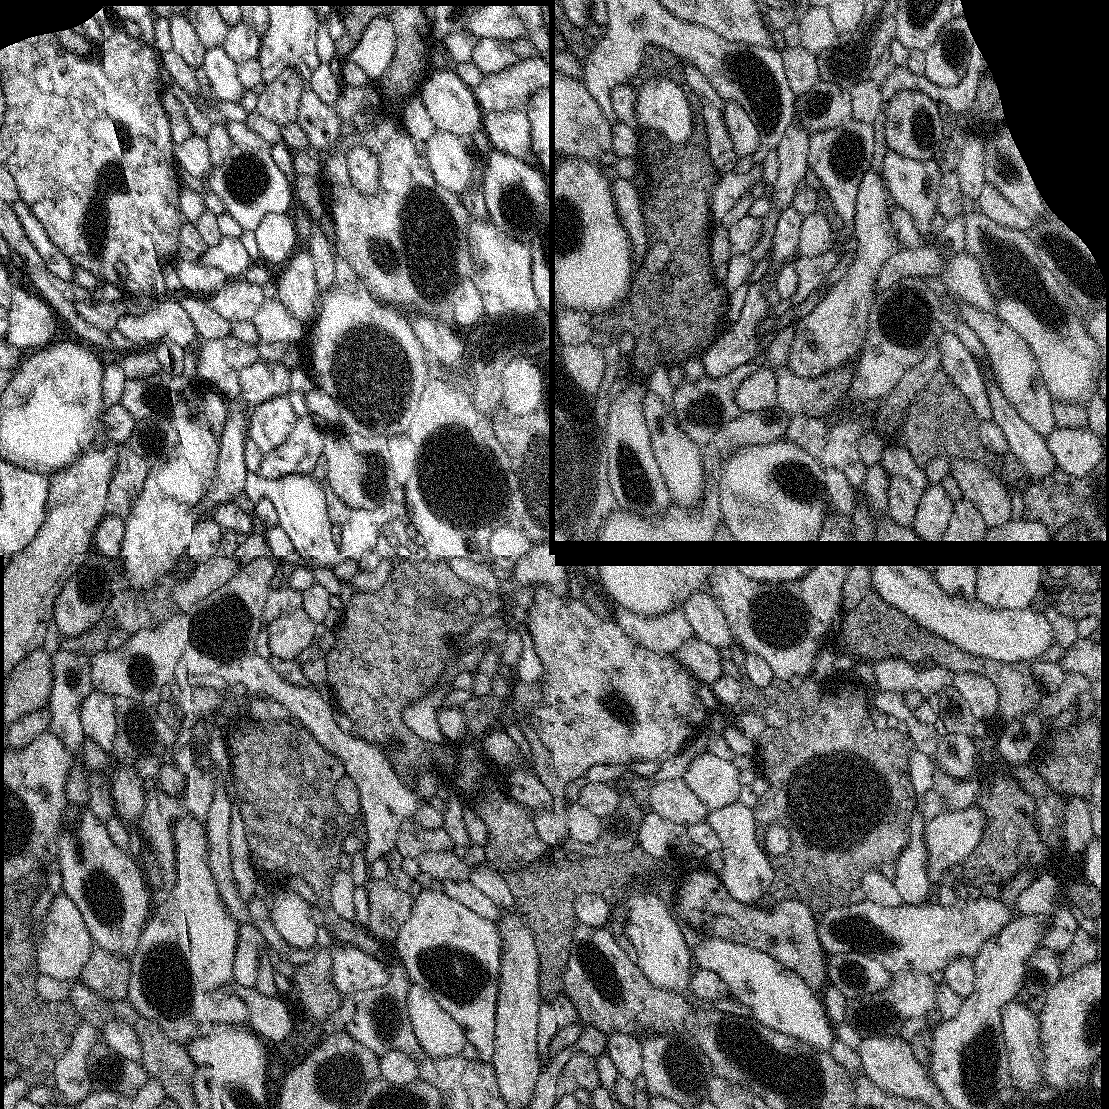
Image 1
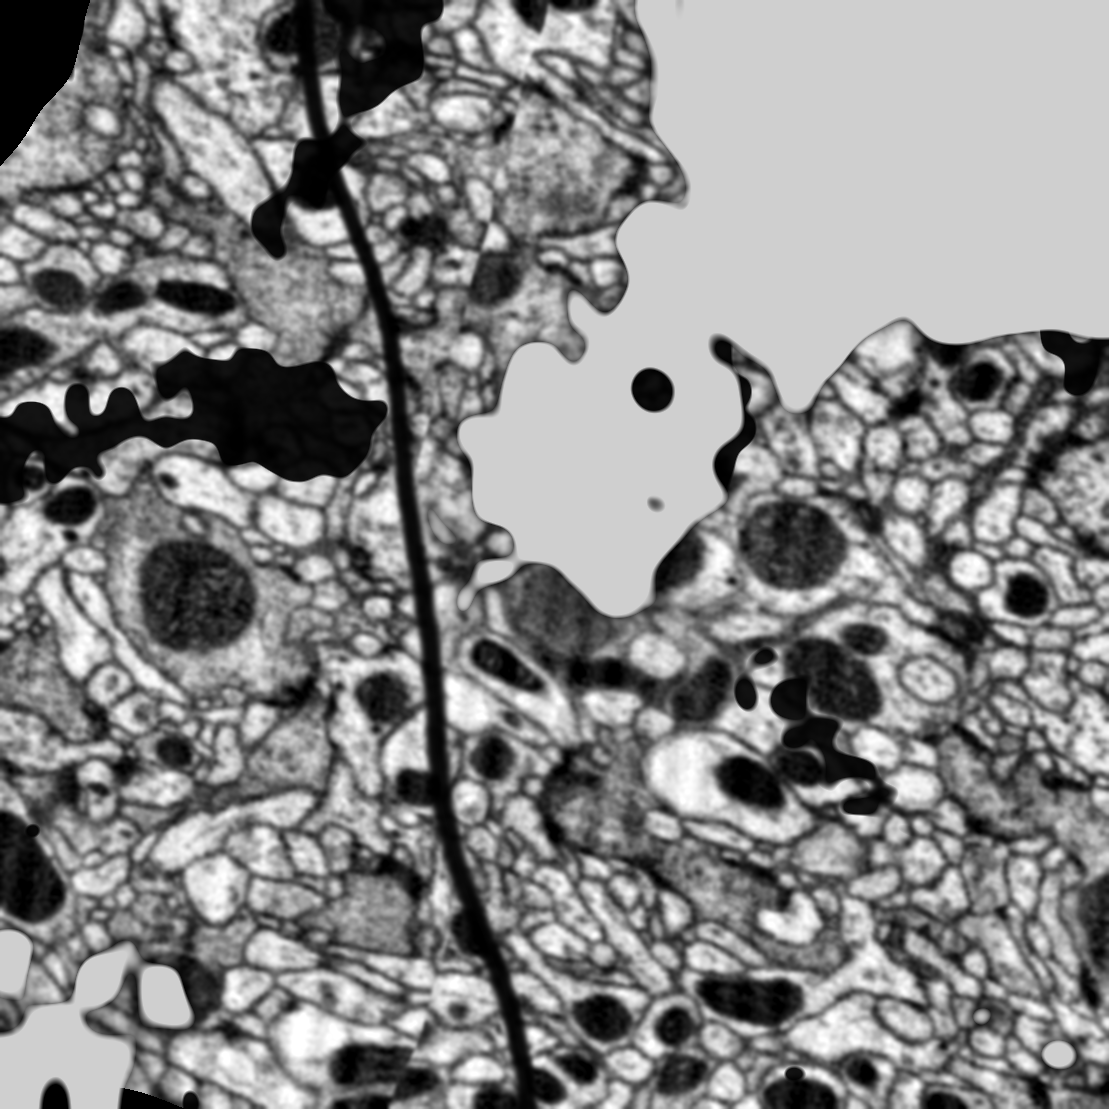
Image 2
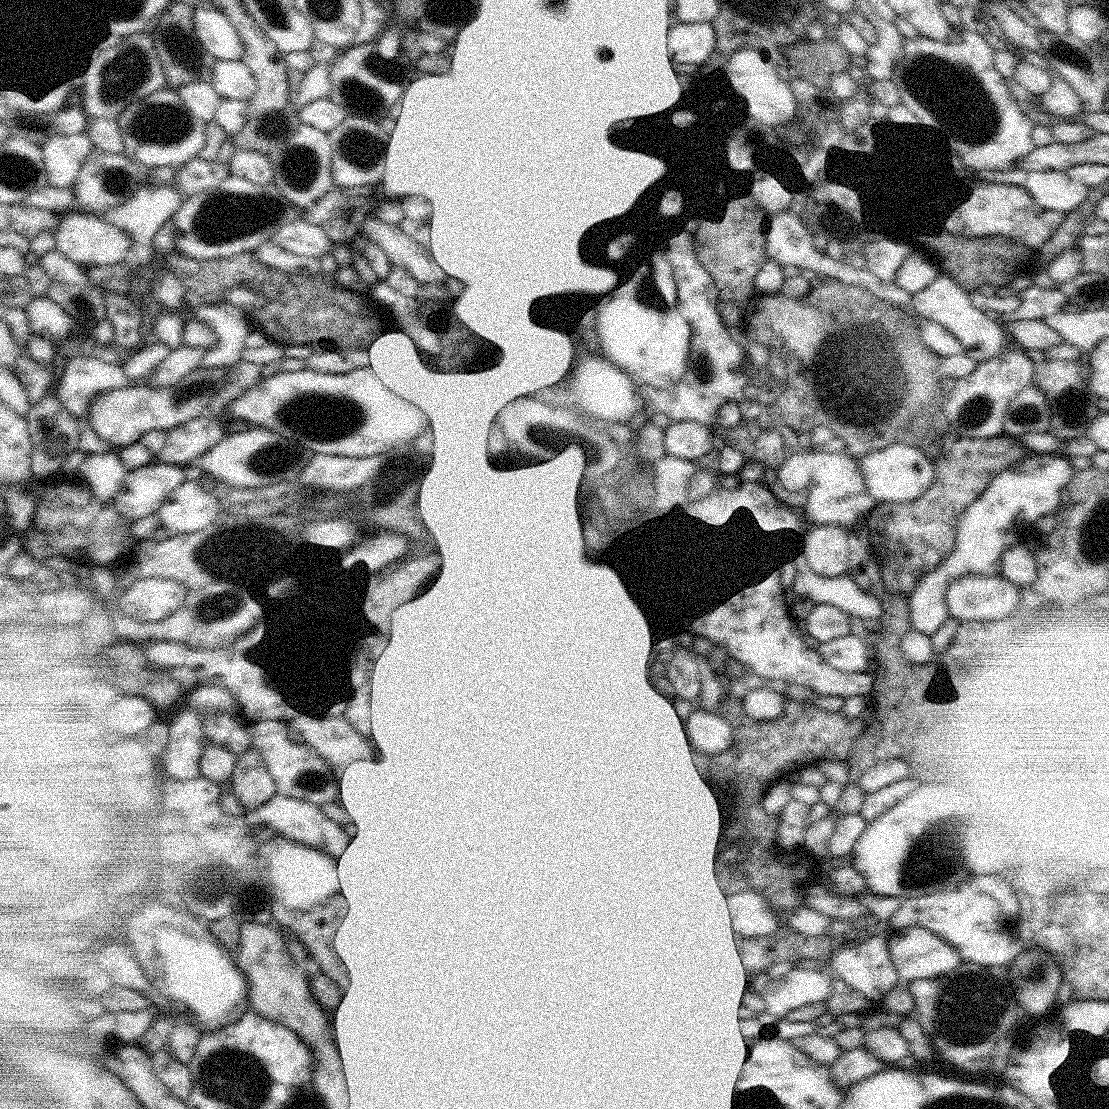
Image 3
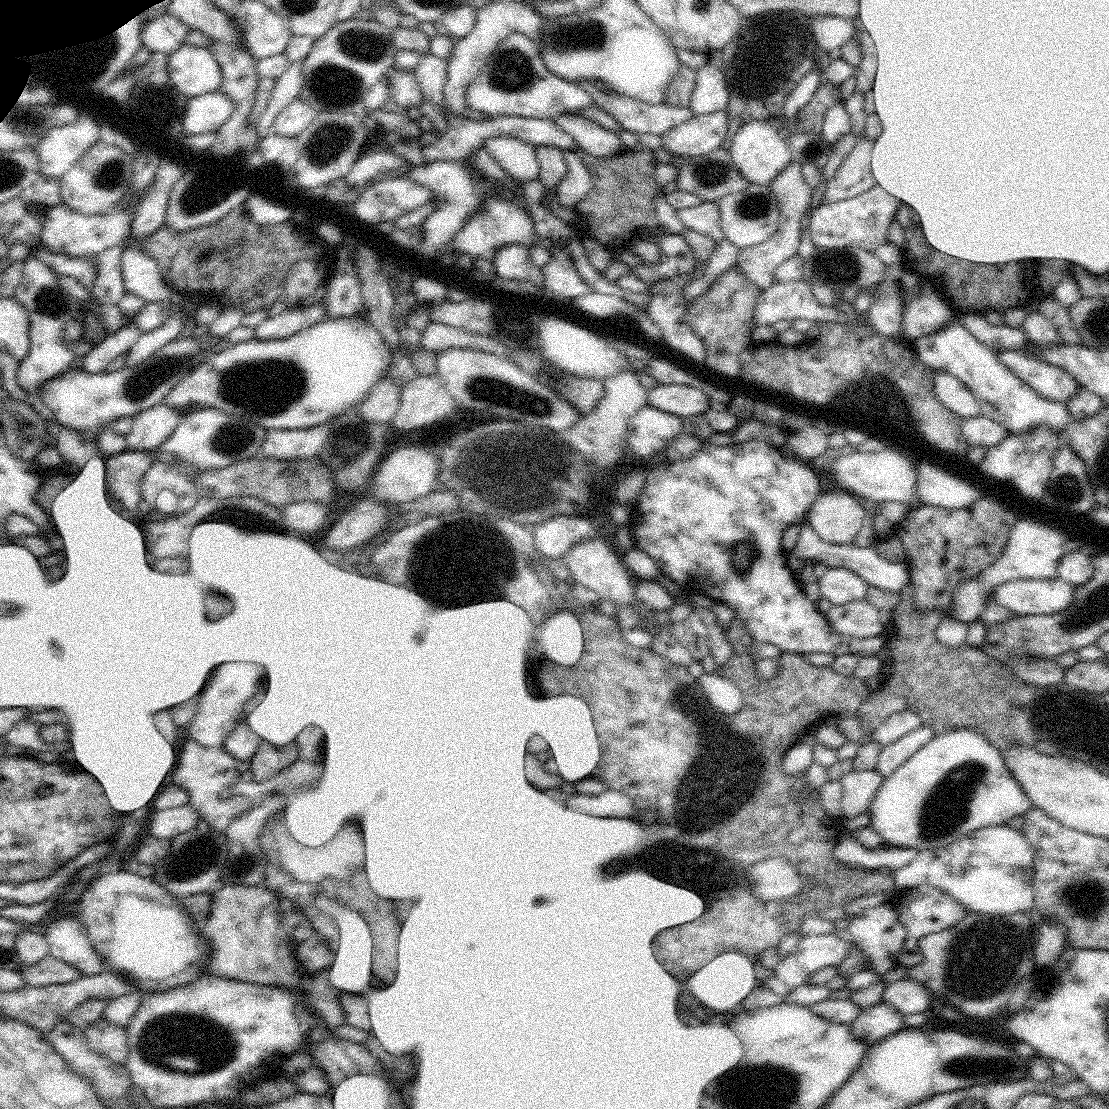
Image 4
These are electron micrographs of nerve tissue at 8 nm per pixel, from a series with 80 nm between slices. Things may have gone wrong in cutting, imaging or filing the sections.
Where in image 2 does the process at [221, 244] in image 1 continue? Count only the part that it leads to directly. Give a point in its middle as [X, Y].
[994, 516]

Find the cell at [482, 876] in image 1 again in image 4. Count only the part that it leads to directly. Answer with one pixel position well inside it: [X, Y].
[895, 727]

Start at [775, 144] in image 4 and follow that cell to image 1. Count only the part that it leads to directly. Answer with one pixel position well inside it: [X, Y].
[1010, 577]

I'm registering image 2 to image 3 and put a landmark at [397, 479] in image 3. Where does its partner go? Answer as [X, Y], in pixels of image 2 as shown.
[694, 697]

